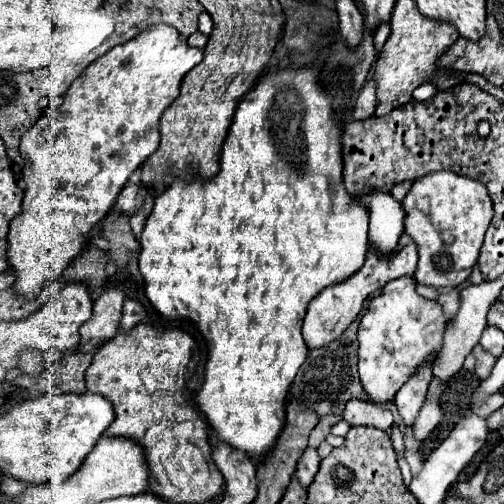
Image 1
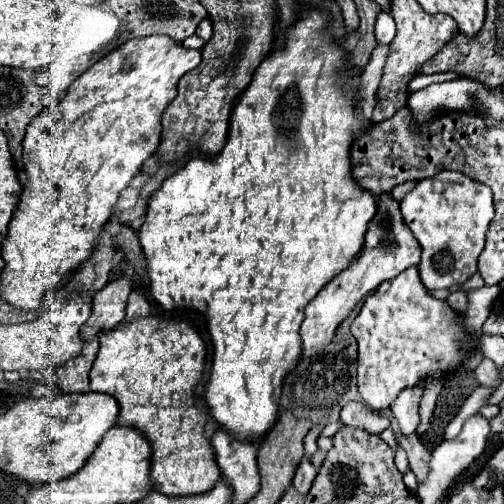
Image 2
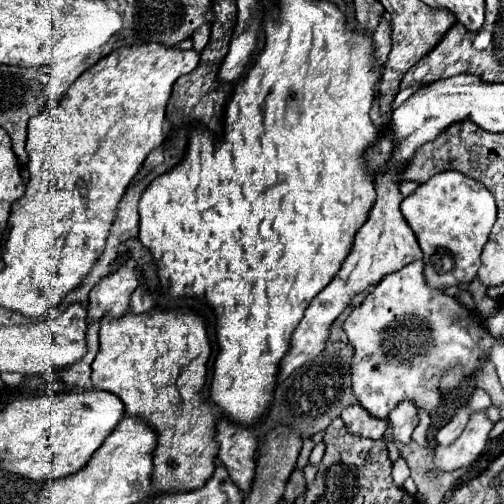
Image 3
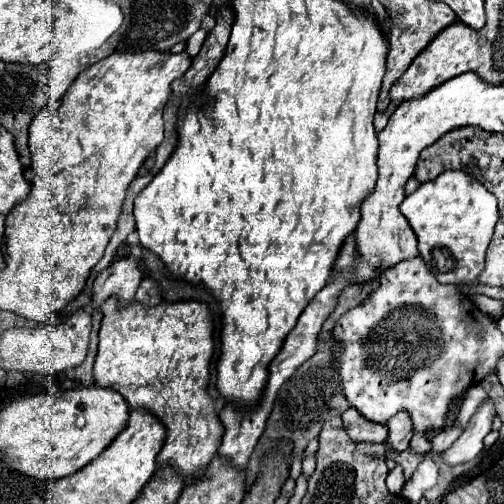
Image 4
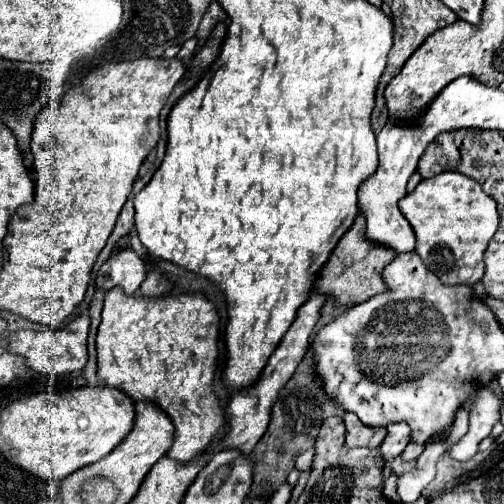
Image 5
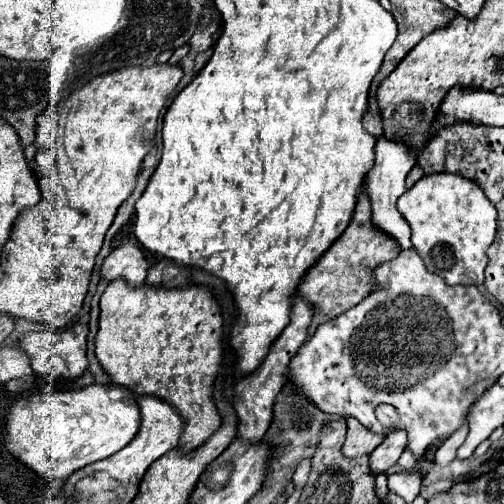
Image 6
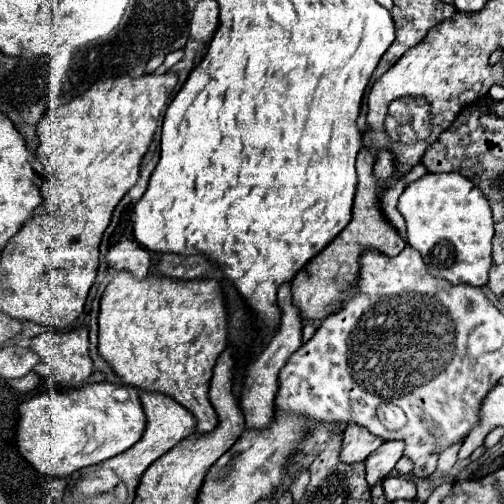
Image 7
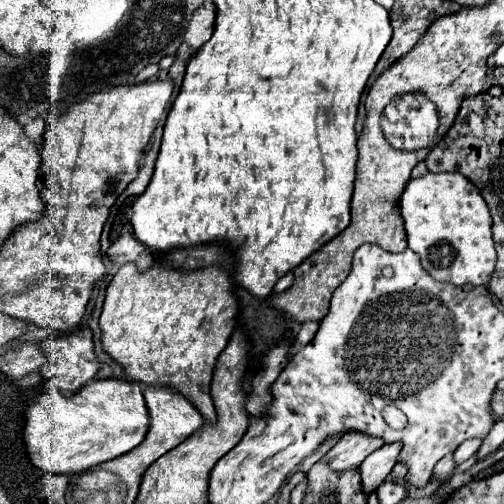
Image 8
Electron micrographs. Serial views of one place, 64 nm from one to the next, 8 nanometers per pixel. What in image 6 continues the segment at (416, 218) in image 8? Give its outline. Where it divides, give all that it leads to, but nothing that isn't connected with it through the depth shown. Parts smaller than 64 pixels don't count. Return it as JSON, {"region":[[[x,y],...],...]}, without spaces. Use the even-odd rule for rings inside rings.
{"region":[[[432,174],[420,178],[406,194],[398,198],[398,210],[406,218],[406,222],[412,228],[412,244],[414,250],[424,260],[426,268],[438,276],[444,278],[446,284],[474,284],[480,286],[484,282],[484,268],[488,264],[486,260],[486,248],[492,244],[496,236],[496,208],[494,204],[484,196],[478,184],[472,180],[460,176],[460,174]]]}

